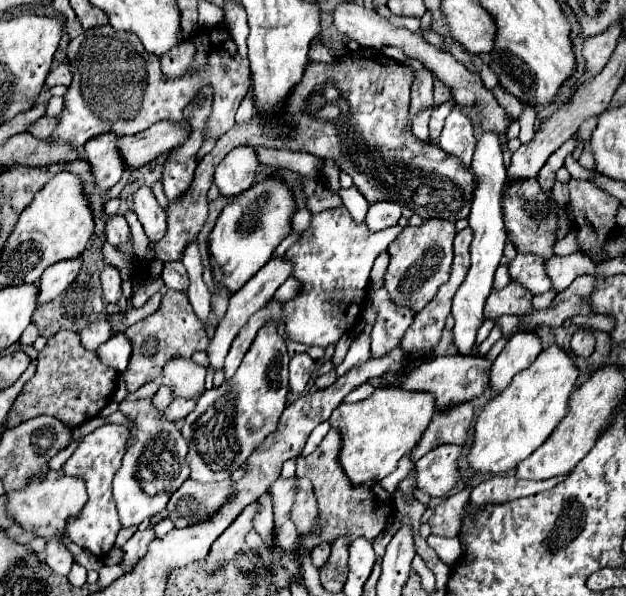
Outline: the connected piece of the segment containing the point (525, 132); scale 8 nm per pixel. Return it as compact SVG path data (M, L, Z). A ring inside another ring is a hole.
M523 103L523 113L518 122L520 124L520 133L518 138L521 143L527 143L534 136L534 125L536 120L536 112L533 106Z

